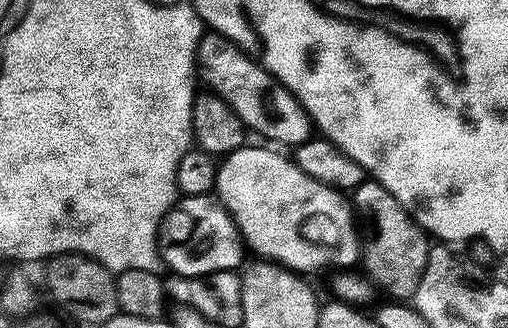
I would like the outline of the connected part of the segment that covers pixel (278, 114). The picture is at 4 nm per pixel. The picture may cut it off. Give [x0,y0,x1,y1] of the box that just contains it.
[197,32,313,148]

